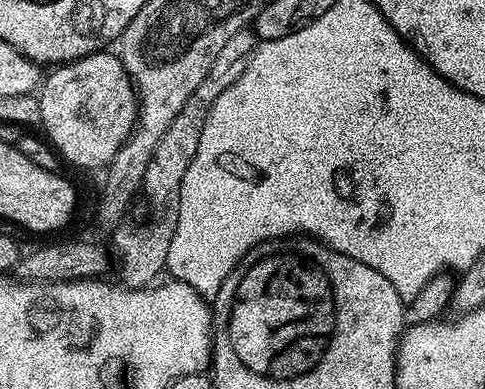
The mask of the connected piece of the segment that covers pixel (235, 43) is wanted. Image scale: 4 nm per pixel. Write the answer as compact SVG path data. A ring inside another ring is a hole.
M250 29L239 30L237 36L232 36L225 44L225 48L221 48L217 60L213 60L213 68L209 68L209 76L205 76L205 80L201 80L201 84L197 84L197 92L193 92L189 96L189 100L185 100L185 108L181 108L181 112L177 112L177 116L173 116L173 124L169 124L169 132L165 132L165 136L161 136L161 144L157 144L153 156L149 160L149 168L145 168L145 180L141 191L142 197L147 197L147 210L151 215L144 222L137 223L136 226L124 225L119 228L124 228L124 230L119 230L115 234L115 246L119 249L118 281L127 289L142 290L150 287L156 281L154 278L159 273L161 275L164 273L169 256L169 244L173 240L173 232L177 228L177 216L181 204L181 180L185 180L185 172L189 172L189 164L193 164L193 156L197 156L197 144L201 144L201 131L205 129L205 120L209 116L217 96L221 96L221 92L225 92L225 88L233 85L245 72L256 45L256 35Z

